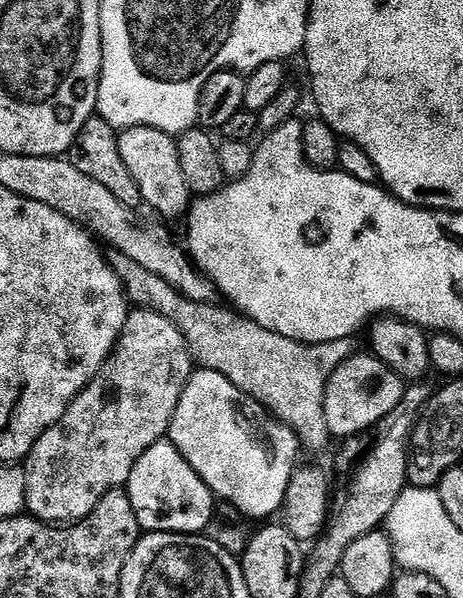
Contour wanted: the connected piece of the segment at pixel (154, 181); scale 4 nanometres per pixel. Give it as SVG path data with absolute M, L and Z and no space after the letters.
M134 126L123 129L119 138L118 151L122 153L122 162L126 162L130 174L134 174L134 182L138 182L142 190L144 204L160 216L180 216L183 212L185 215L194 197L186 182L186 174L182 174L182 162L178 162L177 137L150 126Z

